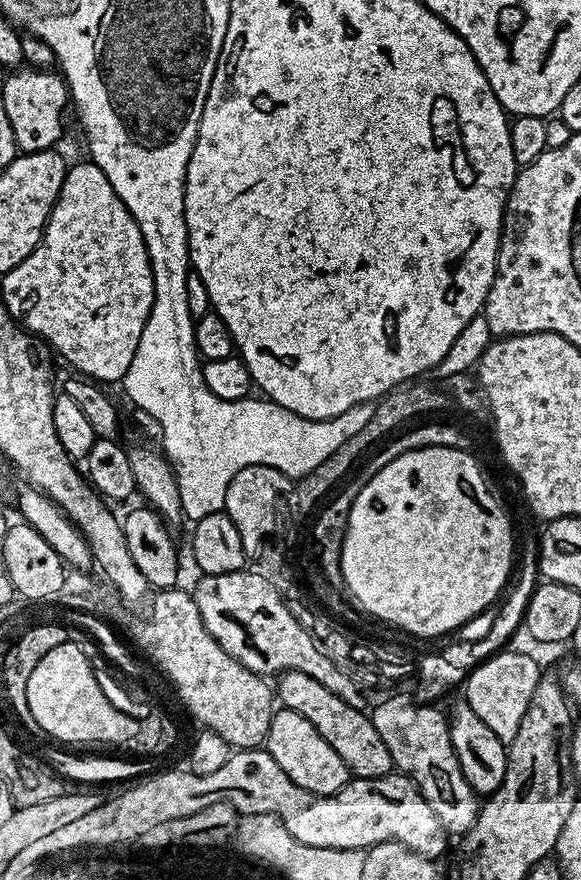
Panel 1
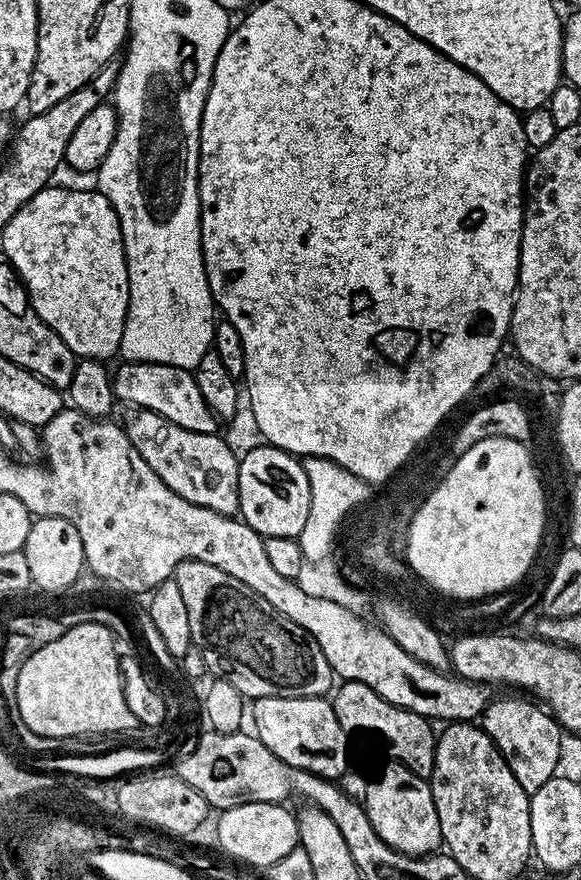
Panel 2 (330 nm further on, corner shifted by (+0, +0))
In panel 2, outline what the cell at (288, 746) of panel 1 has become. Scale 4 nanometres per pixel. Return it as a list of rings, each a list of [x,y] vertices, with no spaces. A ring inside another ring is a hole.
[[[324,696],[258,698],[250,704],[250,724],[251,720],[256,727],[253,728],[255,736],[282,762],[333,782],[339,781],[340,776],[349,771],[350,738],[334,714],[331,699]]]

